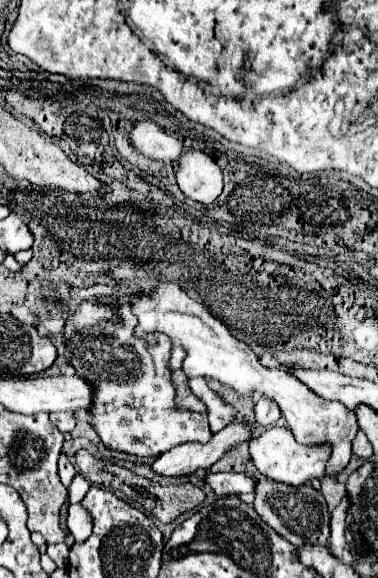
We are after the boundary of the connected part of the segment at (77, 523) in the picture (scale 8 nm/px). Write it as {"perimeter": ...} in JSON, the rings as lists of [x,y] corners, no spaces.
{"perimeter":[[[70,504],[68,508],[67,527],[76,542],[85,541],[92,532],[92,519],[81,504]]]}

